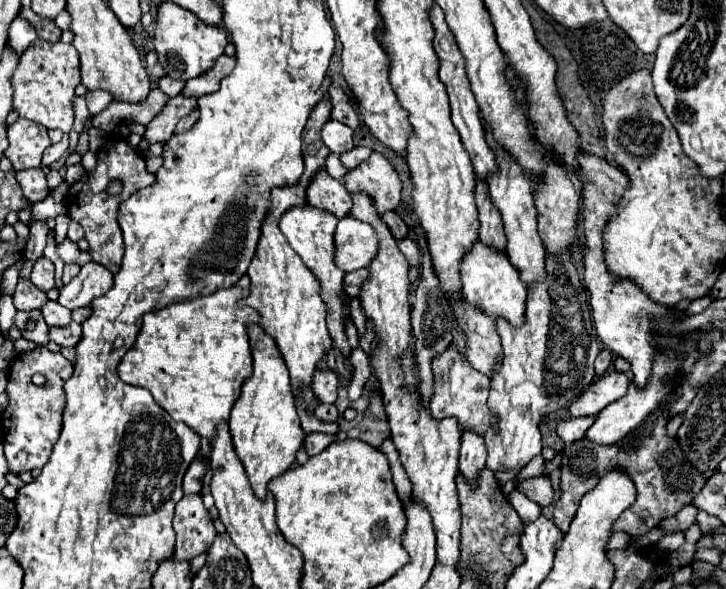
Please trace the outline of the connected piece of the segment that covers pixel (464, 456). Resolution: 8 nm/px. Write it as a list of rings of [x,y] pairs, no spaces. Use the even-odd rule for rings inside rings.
[[[468,430],[462,432],[460,438],[460,472],[466,480],[474,482],[478,478],[478,472],[486,464],[486,448],[484,448],[484,436],[470,434]]]

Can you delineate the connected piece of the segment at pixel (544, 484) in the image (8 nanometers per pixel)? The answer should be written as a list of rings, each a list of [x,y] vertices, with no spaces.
[[[540,476],[540,478],[528,478],[528,480],[520,480],[516,484],[516,490],[522,490],[522,494],[530,496],[534,502],[538,502],[542,508],[552,504],[554,500],[554,488],[550,484],[548,476]]]

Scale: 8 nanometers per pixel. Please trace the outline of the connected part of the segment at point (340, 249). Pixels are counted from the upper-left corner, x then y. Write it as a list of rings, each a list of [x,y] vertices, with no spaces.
[[[352,216],[342,218],[336,228],[336,264],[346,270],[368,268],[378,252],[378,236],[374,228]]]

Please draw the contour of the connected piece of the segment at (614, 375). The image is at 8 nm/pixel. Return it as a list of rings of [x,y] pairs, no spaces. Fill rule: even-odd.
[[[608,372],[596,378],[588,390],[584,390],[570,406],[568,412],[572,416],[596,416],[608,404],[622,398],[628,390],[630,378],[622,372]]]

